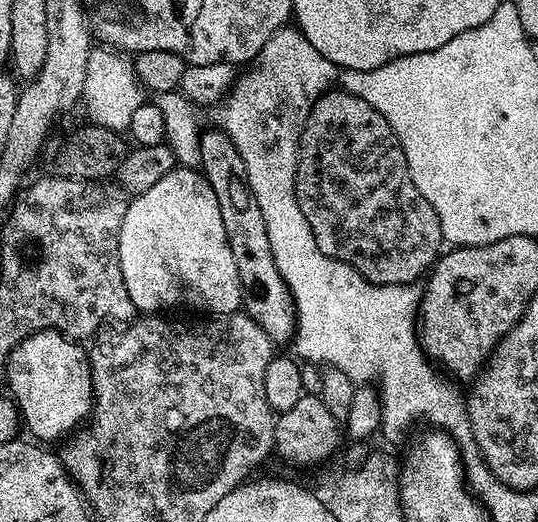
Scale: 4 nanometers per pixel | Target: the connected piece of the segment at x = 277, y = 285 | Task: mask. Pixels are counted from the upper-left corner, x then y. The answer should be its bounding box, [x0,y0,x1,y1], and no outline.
[198,126,296,345]

